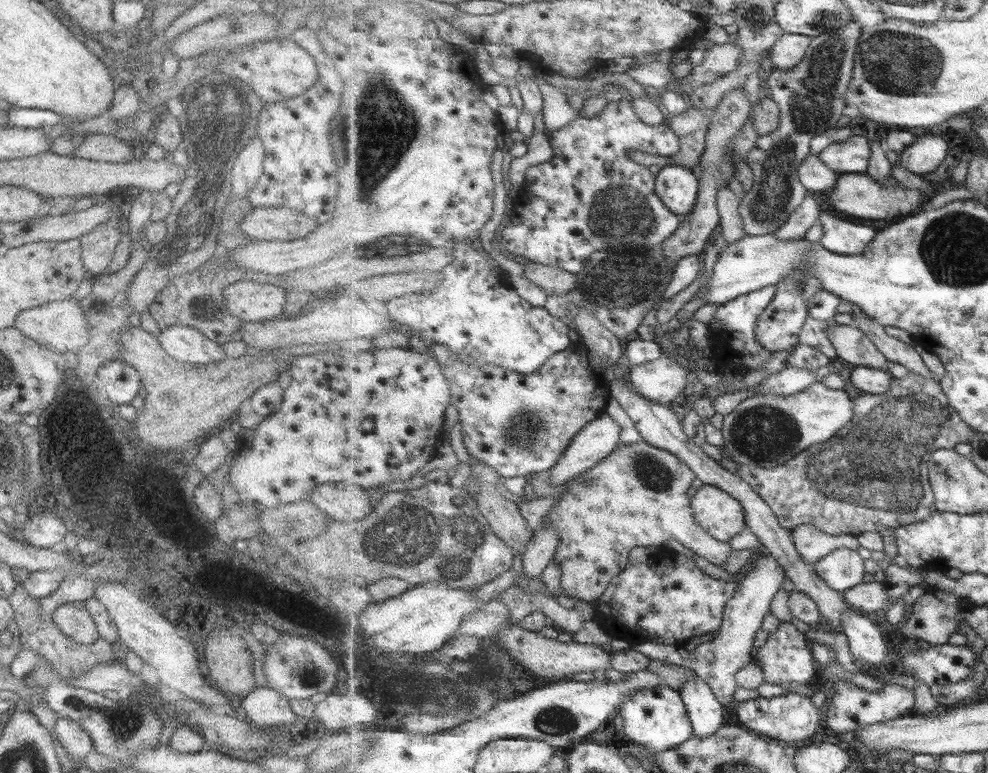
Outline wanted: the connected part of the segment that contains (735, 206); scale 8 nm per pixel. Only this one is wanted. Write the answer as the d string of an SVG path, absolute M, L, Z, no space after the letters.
M729 184L721 190L719 195L719 210L722 218L722 236L726 236L729 244L735 244L748 236L746 224L742 217L740 196L729 188Z

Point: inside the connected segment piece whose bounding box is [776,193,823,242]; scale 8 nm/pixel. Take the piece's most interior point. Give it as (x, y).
(809, 214)

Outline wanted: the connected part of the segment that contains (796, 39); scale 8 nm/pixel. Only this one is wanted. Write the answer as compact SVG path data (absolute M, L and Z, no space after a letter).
M786 33L770 50L776 68L796 68L806 58L812 43L813 37Z

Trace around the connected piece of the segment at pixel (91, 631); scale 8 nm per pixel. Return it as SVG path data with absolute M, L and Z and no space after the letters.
M83 601L60 604L52 619L62 634L78 643L92 645L101 637Z

